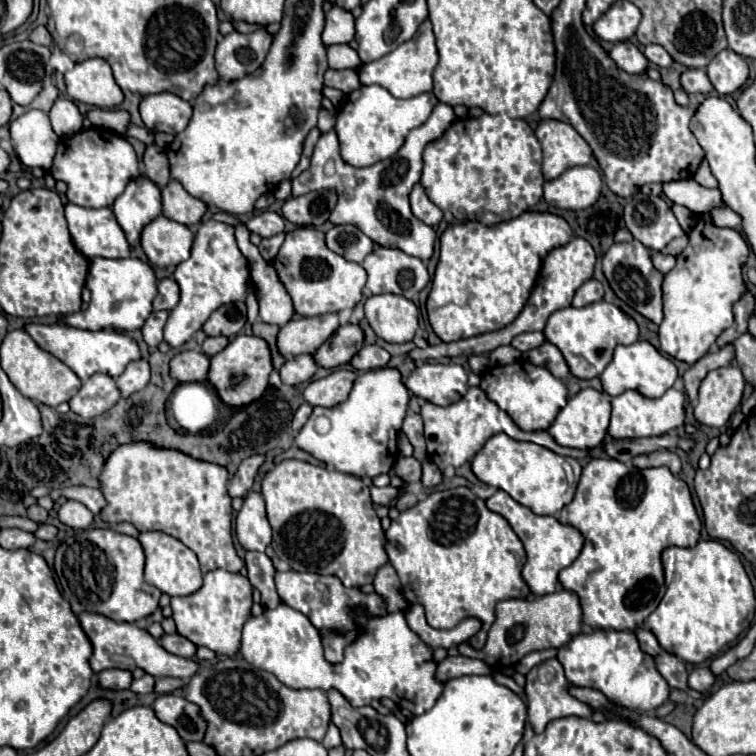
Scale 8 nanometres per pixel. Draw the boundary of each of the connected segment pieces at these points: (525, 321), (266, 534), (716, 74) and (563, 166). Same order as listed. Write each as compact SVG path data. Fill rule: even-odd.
M573 238L569 244L565 246L559 246L555 250L549 252L549 256L543 260L543 268L541 268L541 274L539 274L539 280L531 292L531 298L527 300L525 308L521 310L521 314L505 328L497 330L497 332L487 332L487 334L479 334L479 336L473 336L473 338L467 338L467 340L457 340L457 342L441 342L439 346L429 346L425 350L427 358L441 358L441 356L459 356L459 354L489 354L493 352L495 348L499 346L505 346L509 344L517 334L521 332L531 332L531 330L543 330L547 318L551 312L555 310L561 310L561 308L567 308L571 304L571 298L575 294L575 290L593 276L593 268L595 268L595 252L591 248L591 244L583 238Z
M249 492L245 496L243 508L239 510L235 518L235 532L237 532L239 544L245 550L265 552L265 548L269 546L271 526L267 522L265 502L259 492Z
M727 48L727 50L721 50L711 60L711 64L707 66L707 76L713 84L713 88L721 96L727 96L745 84L749 70L747 70L745 58Z
M541 120L535 136L543 146L543 176L557 178L571 166L585 166L591 160L591 148L583 136L567 122Z

